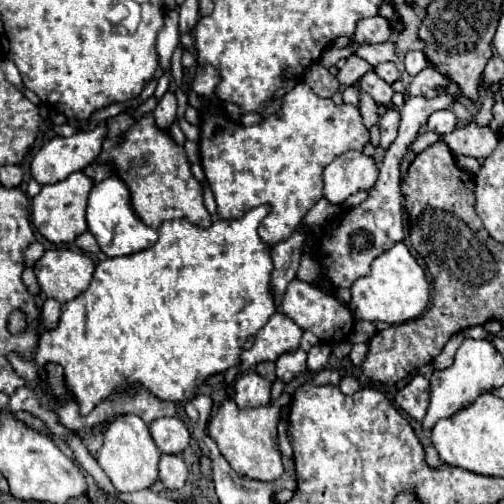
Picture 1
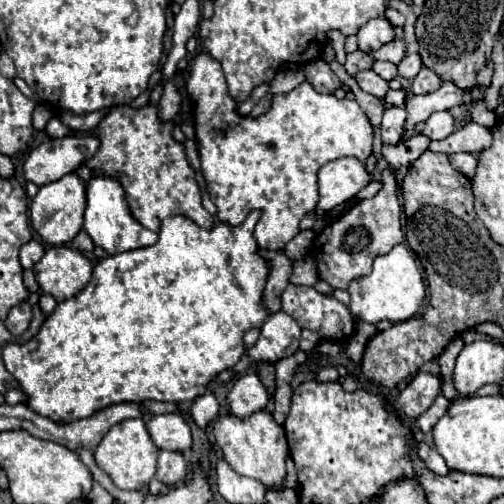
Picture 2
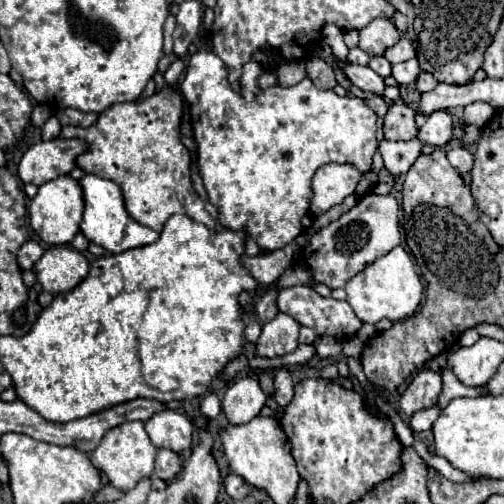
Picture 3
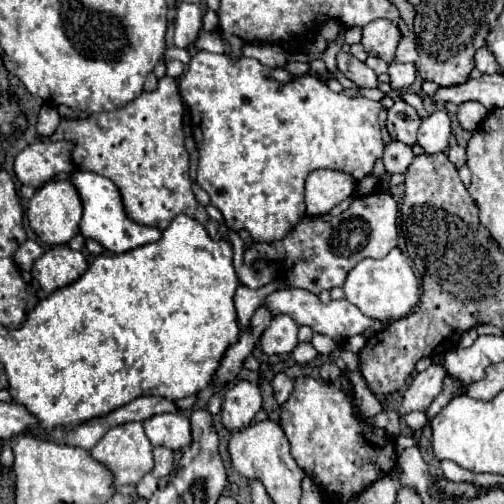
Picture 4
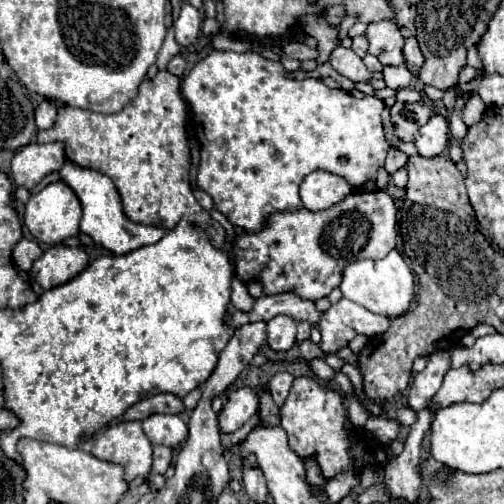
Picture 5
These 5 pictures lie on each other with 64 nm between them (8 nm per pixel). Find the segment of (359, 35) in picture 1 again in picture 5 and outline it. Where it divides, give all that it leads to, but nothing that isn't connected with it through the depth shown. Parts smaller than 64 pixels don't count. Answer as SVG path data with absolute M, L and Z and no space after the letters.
M380 20L380 22L368 24L366 38L370 46L368 52L374 54L382 64L402 66L406 62L402 54L404 38L392 20Z

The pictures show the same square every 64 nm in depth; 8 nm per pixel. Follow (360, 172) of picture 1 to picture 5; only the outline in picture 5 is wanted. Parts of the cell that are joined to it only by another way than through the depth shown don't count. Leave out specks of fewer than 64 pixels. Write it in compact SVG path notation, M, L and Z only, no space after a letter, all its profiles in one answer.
M326 170L308 174L300 186L300 198L310 212L320 212L344 200L354 188L342 178Z

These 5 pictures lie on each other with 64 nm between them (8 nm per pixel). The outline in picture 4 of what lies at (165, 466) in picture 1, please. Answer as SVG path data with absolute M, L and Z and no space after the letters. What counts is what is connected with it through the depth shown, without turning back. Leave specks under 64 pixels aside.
M154 448L154 470L152 470L152 476L156 478L164 478L164 476L170 476L172 470L174 470L174 452L170 448Z

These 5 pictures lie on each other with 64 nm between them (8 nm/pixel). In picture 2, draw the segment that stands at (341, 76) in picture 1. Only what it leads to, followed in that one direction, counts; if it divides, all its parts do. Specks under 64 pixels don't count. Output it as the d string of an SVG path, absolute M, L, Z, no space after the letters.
M356 50L352 54L348 54L348 60L344 64L346 72L350 76L356 76L356 72L362 72L362 70L370 70L372 68L372 58L368 54L364 54L362 50Z

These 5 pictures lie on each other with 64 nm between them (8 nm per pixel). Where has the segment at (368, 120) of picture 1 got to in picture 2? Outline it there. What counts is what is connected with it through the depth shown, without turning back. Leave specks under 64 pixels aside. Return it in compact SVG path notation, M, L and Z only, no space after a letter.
M332 62L330 64L330 68L334 70L334 74L354 92L354 96L356 96L356 102L360 104L360 108L364 110L364 114L368 116L368 120L370 120L370 124L372 126L378 126L380 124L380 120L382 120L382 114L384 114L384 104L378 100L378 98L374 98L372 94L366 94L358 84L356 84L356 80L352 78L352 76L348 76L346 74L346 70L344 70L344 66L340 66L338 62Z

